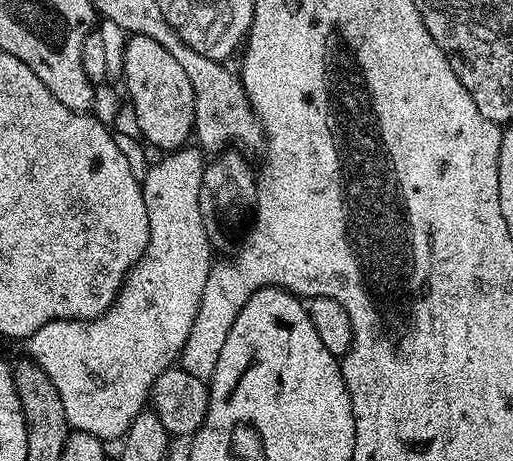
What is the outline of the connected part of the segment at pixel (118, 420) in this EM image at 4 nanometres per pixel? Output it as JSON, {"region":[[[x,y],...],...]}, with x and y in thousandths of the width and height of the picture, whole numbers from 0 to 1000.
{"region":[[[355,317],[316,336],[322,341],[275,390],[275,419],[279,421],[279,438],[287,447],[287,473],[290,475],[287,542],[275,553],[267,575],[246,594],[240,620],[232,629],[228,644],[216,655],[212,670],[175,694],[109,694],[107,698],[92,698],[84,707],[76,707],[76,716],[68,716],[53,731],[53,748],[57,746],[55,779],[74,790],[84,803],[84,811],[92,811],[92,820],[99,820],[99,837],[107,837],[107,846],[115,846],[115,866],[123,870],[123,889],[131,898],[131,915],[136,931],[189,946],[199,959],[214,959],[212,954],[234,957],[242,948],[244,935],[255,924],[255,915],[285,883],[287,870],[294,859],[298,833],[310,820],[310,811],[318,811],[327,798],[335,798],[347,787],[357,751],[365,742],[365,725],[372,725],[372,707],[388,681],[388,655],[396,655],[396,629],[404,620],[404,594],[419,570],[419,553],[415,555],[419,538],[400,497],[396,464],[388,456],[388,403],[400,375],[404,347],[390,319],[368,319]]]}

